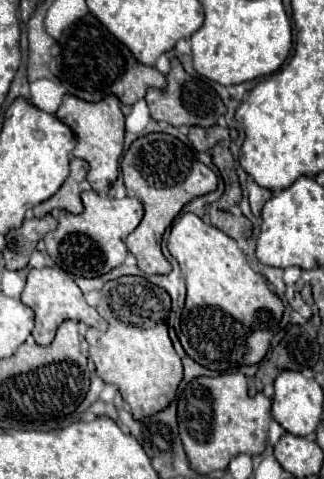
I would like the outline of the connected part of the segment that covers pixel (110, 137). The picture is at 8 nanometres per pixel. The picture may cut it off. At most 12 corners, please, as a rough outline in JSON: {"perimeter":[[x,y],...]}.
{"perimeter":[[66,94],[56,116],[104,194],[118,178],[124,114],[116,96]]}

